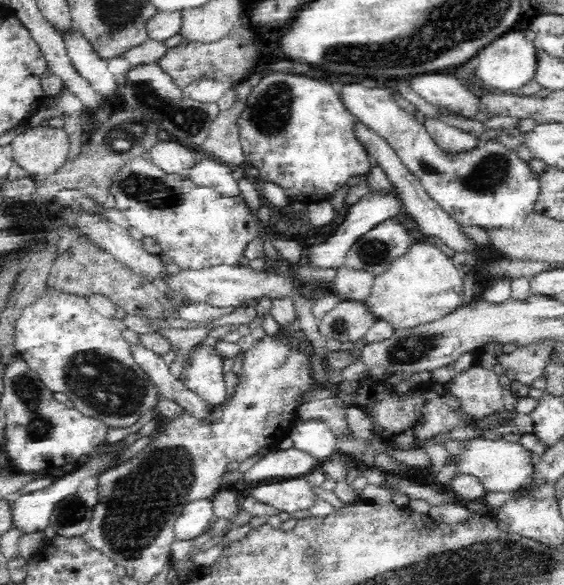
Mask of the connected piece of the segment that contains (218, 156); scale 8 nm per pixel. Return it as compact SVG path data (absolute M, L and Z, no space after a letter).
M236 101L227 111L219 115L208 128L208 139L197 148L200 154L206 153L208 158L216 162L232 165L247 163L239 137L238 119L242 115L247 101Z

